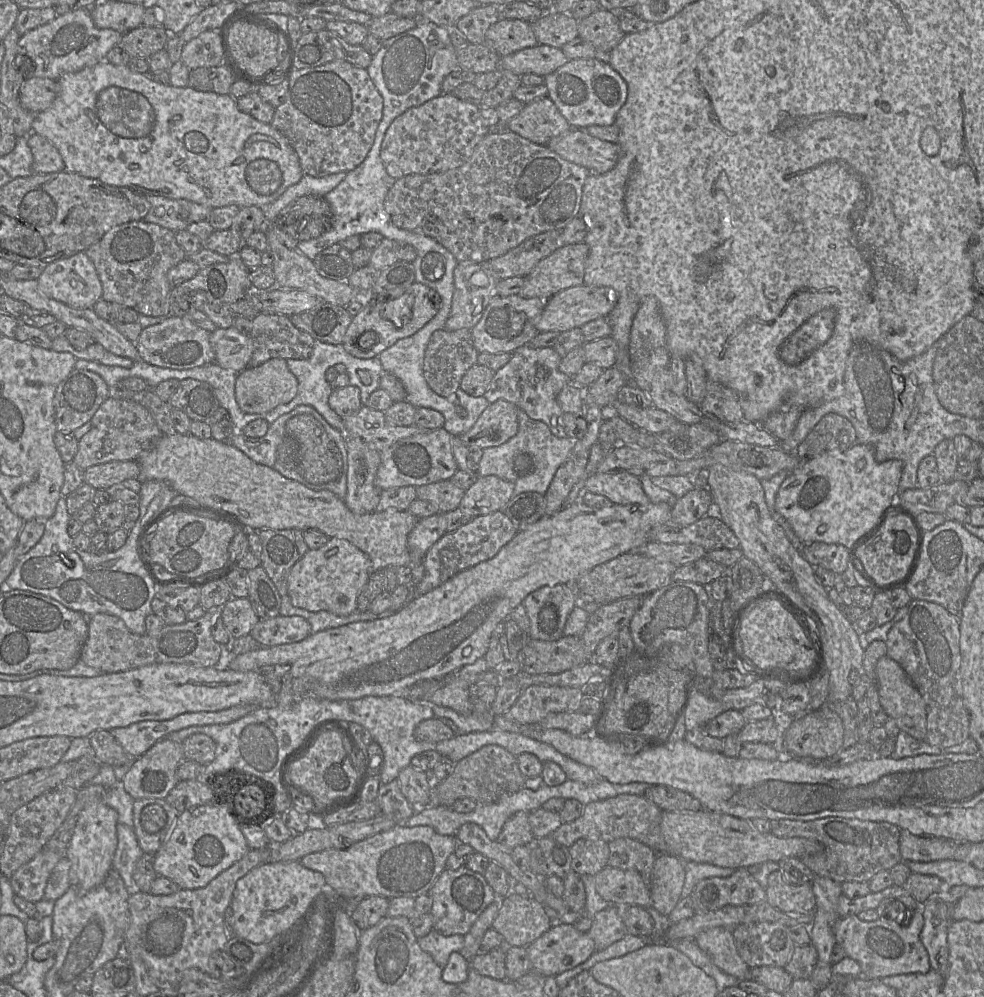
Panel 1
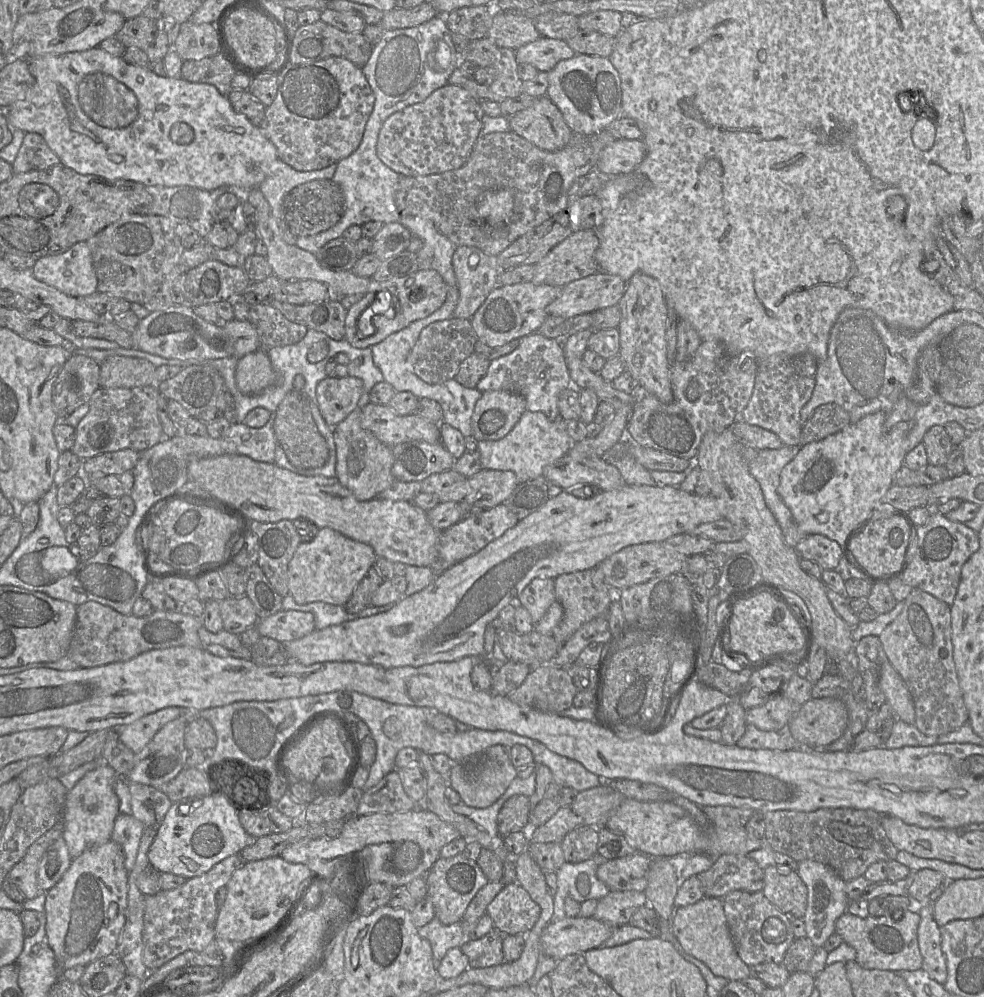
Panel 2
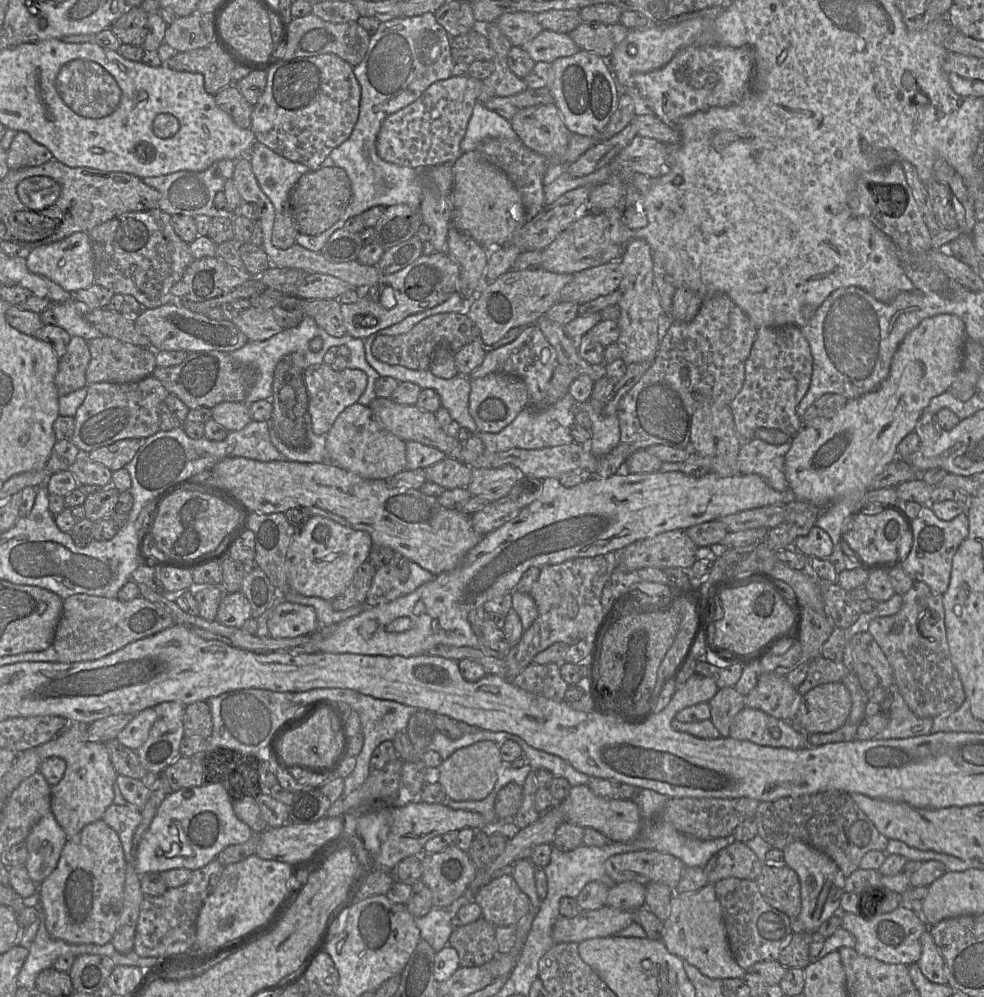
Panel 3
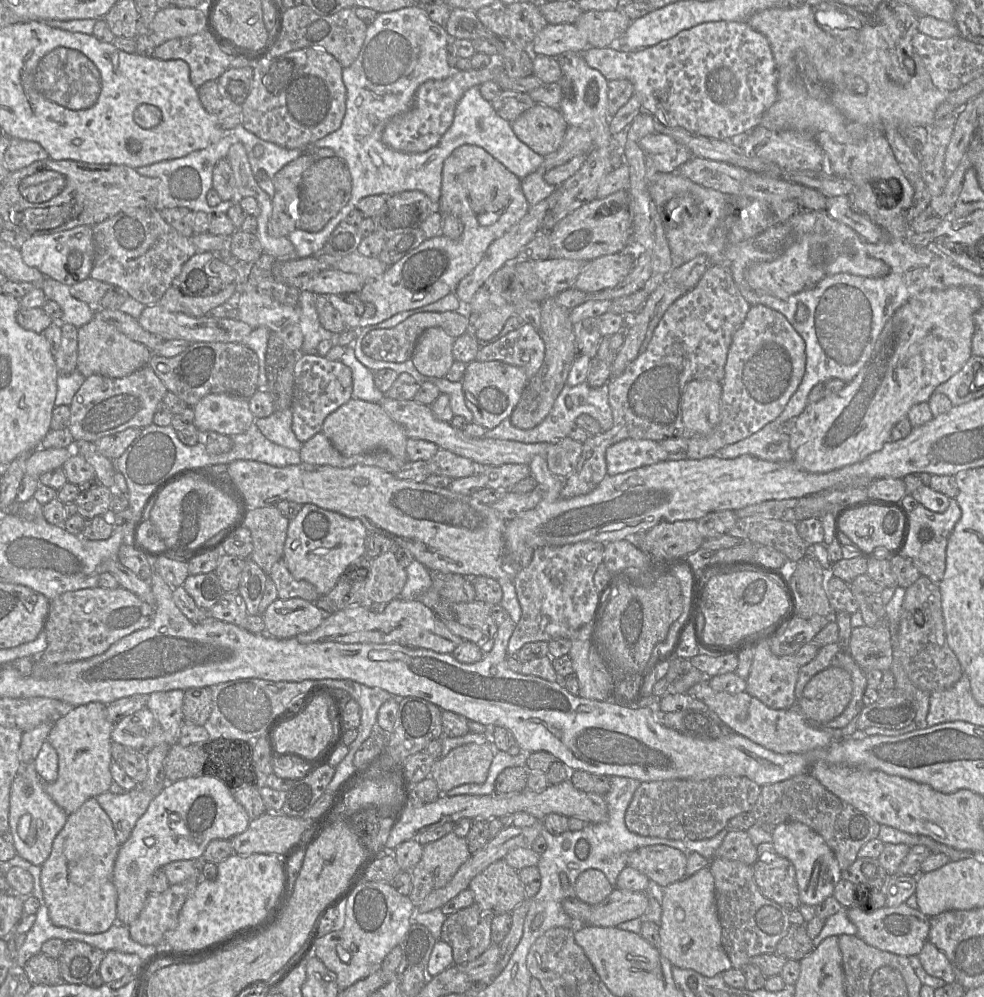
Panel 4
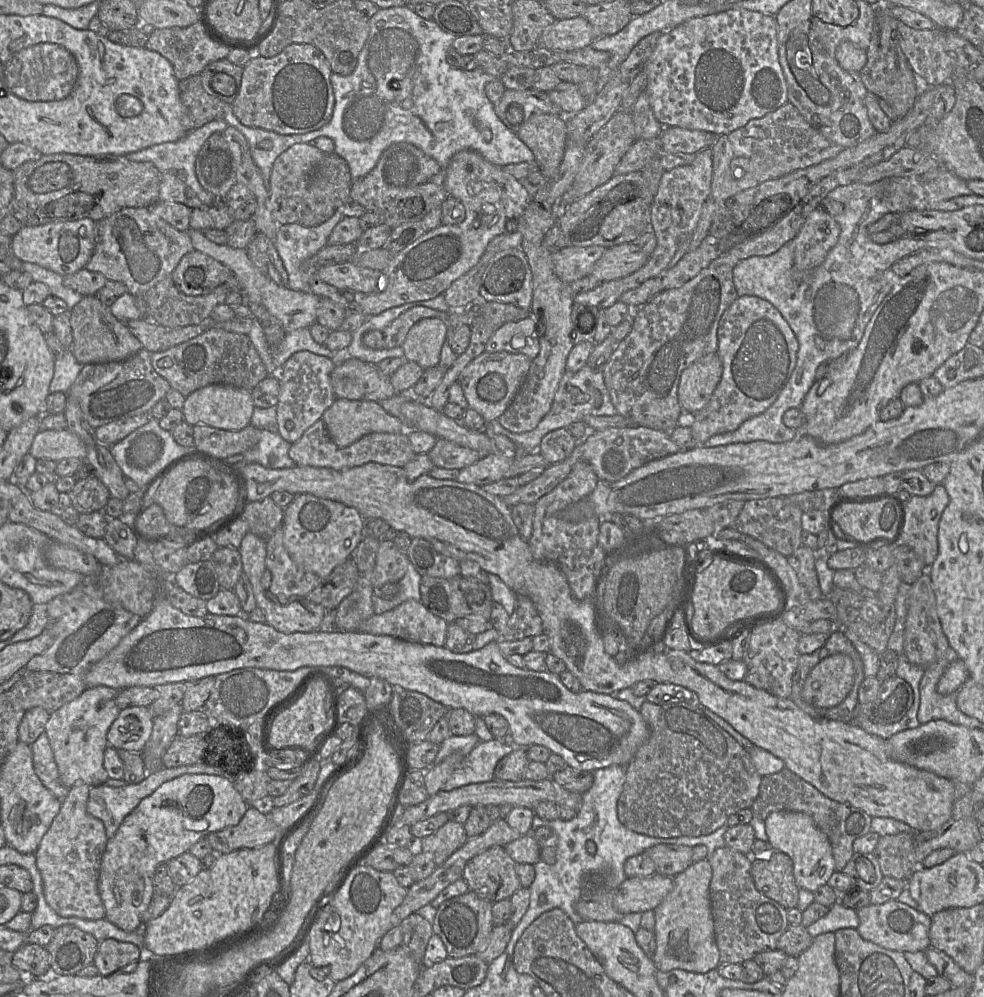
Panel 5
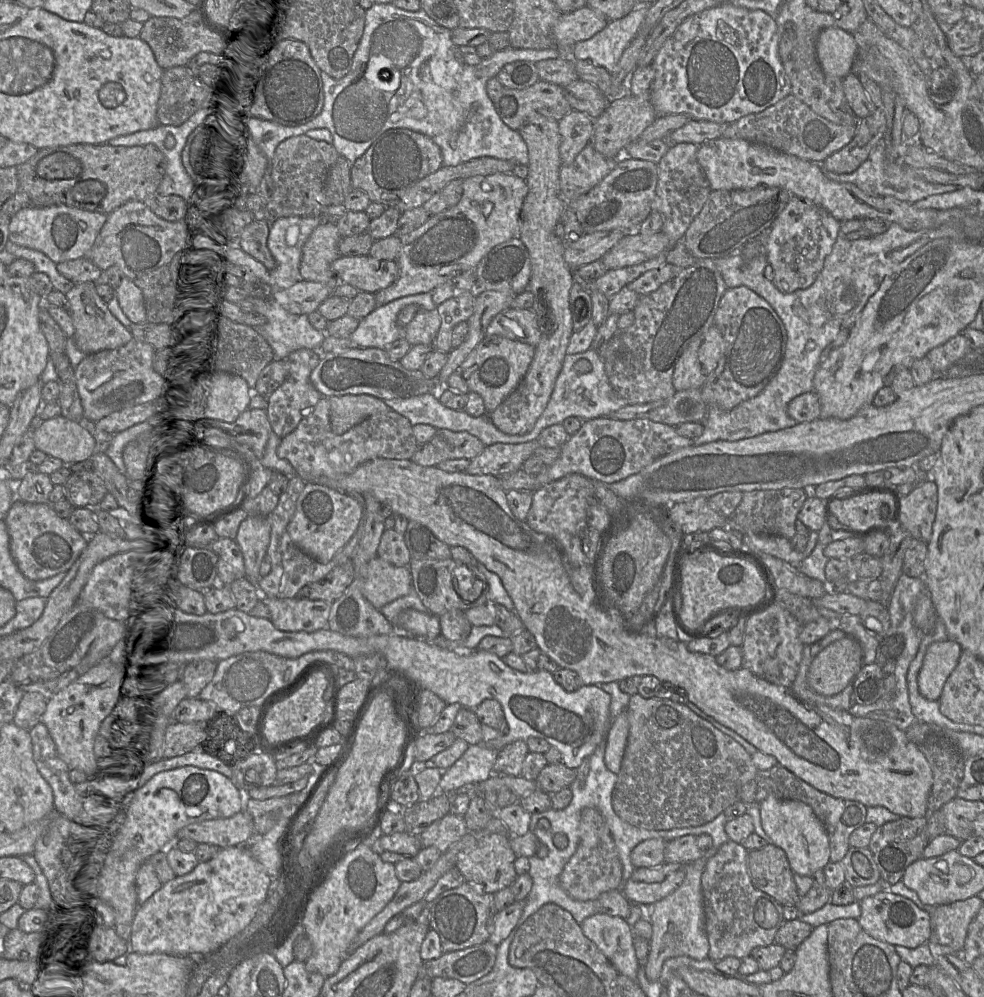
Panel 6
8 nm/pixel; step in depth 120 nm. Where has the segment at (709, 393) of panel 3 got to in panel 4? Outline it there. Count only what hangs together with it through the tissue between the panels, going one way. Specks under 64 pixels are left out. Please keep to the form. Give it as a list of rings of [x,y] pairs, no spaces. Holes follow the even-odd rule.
[[[709,265],[698,284],[678,298],[664,313],[645,349],[624,372],[608,381],[609,404],[613,414],[613,426],[598,435],[589,436],[583,442],[581,457],[573,472],[564,480],[562,498],[571,498],[593,491],[608,475],[606,451],[624,439],[647,439],[661,442],[683,437],[686,427],[682,405],[686,385],[692,380],[721,382],[725,376],[725,365],[733,335],[745,321],[751,305],[741,294],[730,270],[722,265]]]

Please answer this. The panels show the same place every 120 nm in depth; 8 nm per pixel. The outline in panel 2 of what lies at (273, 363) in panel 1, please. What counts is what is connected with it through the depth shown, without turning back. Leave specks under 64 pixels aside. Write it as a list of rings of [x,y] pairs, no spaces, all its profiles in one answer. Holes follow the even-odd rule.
[[[258,349],[238,359],[235,381],[239,391],[245,395],[257,395],[277,381],[266,351]]]

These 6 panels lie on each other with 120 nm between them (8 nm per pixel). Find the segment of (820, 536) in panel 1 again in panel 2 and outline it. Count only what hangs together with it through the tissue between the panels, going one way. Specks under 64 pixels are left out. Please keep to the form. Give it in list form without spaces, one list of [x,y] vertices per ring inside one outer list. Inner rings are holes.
[[[881,411],[868,414],[823,440],[806,444],[783,468],[778,493],[806,535],[823,535],[836,541],[845,550],[851,536],[873,518],[874,509],[893,486],[893,477],[903,466],[904,458],[910,451],[911,422],[901,421],[893,427],[887,427],[886,415]]]

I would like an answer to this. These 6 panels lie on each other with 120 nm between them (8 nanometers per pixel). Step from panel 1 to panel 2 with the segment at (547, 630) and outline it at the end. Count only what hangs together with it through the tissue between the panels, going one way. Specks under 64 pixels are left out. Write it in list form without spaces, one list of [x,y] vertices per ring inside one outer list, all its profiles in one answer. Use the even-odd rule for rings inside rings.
[[[547,578],[533,579],[516,599],[516,603],[529,612],[533,627],[555,601],[554,580]]]

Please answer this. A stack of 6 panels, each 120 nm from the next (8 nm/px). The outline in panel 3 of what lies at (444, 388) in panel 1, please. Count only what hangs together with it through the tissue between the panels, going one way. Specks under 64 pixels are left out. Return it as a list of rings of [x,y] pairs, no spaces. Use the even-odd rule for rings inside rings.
[[[466,313],[435,314],[418,322],[407,333],[376,336],[371,348],[372,354],[389,365],[400,365],[412,370],[429,370],[432,354],[438,345],[446,345],[456,353],[473,341],[472,326],[473,322]]]

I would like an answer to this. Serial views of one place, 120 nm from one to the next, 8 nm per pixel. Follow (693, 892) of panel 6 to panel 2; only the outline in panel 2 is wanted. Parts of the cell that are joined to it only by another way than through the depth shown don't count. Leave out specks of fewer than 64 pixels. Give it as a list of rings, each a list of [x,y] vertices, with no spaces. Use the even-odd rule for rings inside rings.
[[[704,896],[695,904],[676,908],[671,924],[673,933],[683,950],[706,964],[714,975],[729,981],[741,981],[750,976],[749,966],[741,960],[734,947],[723,911],[722,899]]]

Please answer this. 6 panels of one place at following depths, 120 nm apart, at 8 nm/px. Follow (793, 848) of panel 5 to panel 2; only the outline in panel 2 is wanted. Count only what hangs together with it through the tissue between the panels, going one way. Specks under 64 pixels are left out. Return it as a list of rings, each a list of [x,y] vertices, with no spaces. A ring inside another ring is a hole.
[[[813,860],[798,862],[796,870],[807,887],[807,907],[803,917],[807,937],[815,948],[824,947],[827,939],[835,932],[836,920],[846,912],[849,899],[846,882],[830,867]]]

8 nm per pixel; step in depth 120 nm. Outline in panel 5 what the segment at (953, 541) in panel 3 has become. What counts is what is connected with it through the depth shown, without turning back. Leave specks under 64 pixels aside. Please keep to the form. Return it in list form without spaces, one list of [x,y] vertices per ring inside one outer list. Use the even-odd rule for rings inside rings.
[[[936,484],[933,492],[929,496],[912,495],[907,503],[903,503],[905,519],[900,544],[905,544],[912,548],[923,561],[926,569],[929,568],[937,558],[939,552],[939,521],[948,503],[949,495],[942,484]]]

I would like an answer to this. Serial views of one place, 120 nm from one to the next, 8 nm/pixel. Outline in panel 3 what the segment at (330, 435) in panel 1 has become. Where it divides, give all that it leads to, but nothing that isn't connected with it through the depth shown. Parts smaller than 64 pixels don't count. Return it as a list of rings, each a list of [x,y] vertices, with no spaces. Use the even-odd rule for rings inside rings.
[[[291,354],[284,356],[275,367],[271,402],[273,409],[269,419],[270,440],[285,459],[301,463],[328,461],[326,435],[316,435],[312,431],[304,372],[294,365]]]

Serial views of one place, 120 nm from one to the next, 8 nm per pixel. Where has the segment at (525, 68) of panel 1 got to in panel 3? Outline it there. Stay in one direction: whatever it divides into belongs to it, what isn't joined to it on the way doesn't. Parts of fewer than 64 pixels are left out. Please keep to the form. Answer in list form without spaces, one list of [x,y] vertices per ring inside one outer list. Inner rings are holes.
[[[546,29],[523,48],[535,63],[547,62],[551,64],[558,58],[572,56],[580,50],[570,34]]]

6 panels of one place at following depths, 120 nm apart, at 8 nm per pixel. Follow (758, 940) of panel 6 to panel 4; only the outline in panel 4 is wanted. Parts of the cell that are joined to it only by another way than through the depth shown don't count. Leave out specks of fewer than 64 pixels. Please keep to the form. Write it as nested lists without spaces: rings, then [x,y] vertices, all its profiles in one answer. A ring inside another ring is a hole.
[[[717,857],[709,862],[715,883],[722,946],[732,967],[742,970],[750,963],[752,957],[775,953],[778,942],[787,934],[791,926],[789,913],[779,904],[762,895],[755,883],[752,866]]]

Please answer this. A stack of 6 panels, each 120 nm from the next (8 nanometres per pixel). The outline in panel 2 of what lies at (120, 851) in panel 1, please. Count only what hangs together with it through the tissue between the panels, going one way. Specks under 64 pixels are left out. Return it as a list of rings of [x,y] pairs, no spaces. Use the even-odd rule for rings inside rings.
[[[119,813],[115,819],[112,840],[118,843],[125,856],[125,868],[130,872],[136,862],[144,824],[132,814]]]

